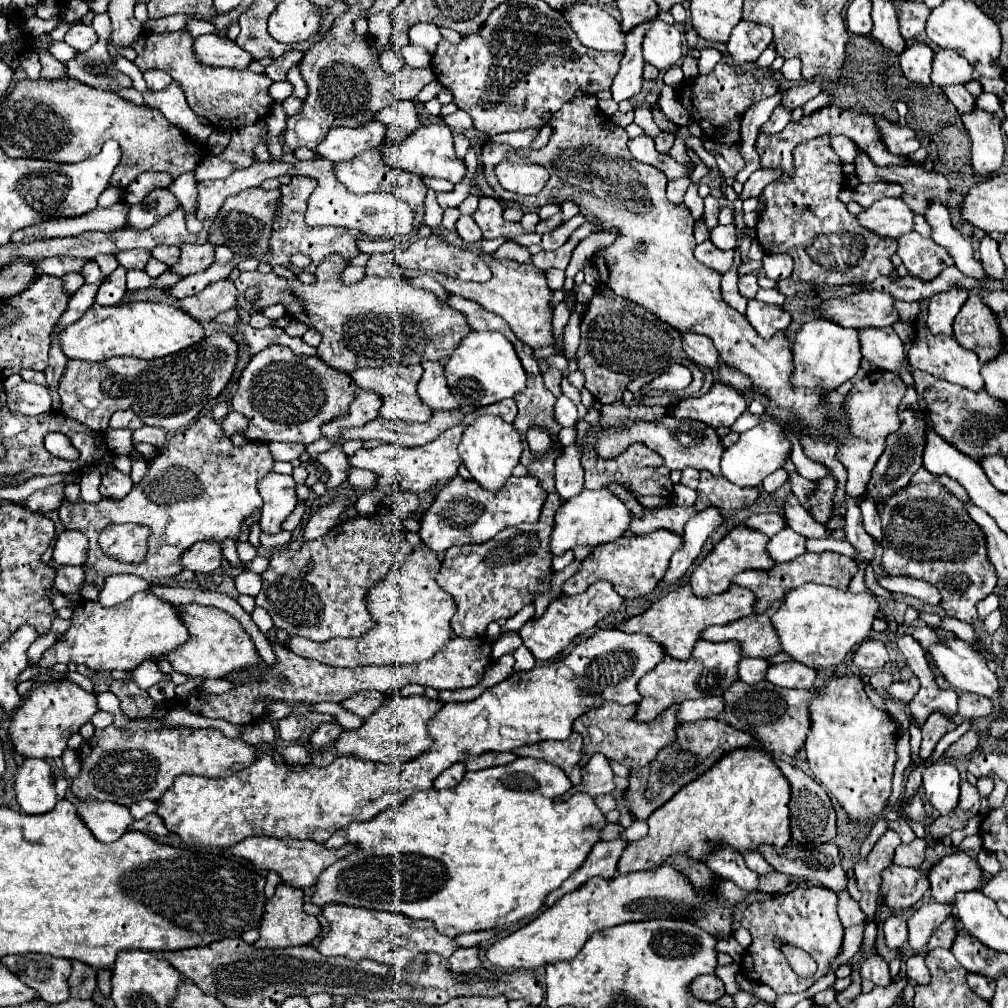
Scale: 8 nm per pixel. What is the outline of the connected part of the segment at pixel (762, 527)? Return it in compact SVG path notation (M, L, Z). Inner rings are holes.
M755 514L755 516L749 516L745 520L745 526L759 530L767 536L775 536L787 524L785 524L785 518L781 514Z

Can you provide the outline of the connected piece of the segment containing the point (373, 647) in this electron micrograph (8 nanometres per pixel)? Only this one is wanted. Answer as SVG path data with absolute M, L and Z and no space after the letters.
M429 548L413 550L403 564L393 566L391 572L367 592L367 610L375 622L367 634L361 638L335 638L327 642L289 636L289 650L335 668L357 668L365 664L403 666L429 660L453 636L449 620L455 614L455 604L453 598L435 582L439 568L441 562L435 552Z

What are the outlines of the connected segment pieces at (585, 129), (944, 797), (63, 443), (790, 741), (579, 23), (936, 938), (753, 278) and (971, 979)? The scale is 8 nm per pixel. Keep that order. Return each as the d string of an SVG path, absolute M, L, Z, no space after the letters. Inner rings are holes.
M595 96L573 98L571 104L565 104L559 112L555 112L555 116L551 116L549 126L553 128L553 136L551 136L549 144L547 144L545 148L541 148L541 150L515 150L515 148L501 146L501 144L491 144L491 142L487 142L487 144L481 148L481 158L483 158L485 168L487 168L487 164L489 164L489 166L495 166L495 164L499 164L499 162L503 162L503 160L515 162L515 156L519 156L519 160L523 160L523 162L533 162L533 164L539 164L539 166L547 168L547 172L549 172L549 180L547 180L545 188L543 188L537 196L517 196L517 194L511 194L511 192L507 192L507 190L503 190L501 184L497 184L497 178L495 178L493 168L487 168L487 182L489 182L489 186L491 186L491 188L493 188L503 200L507 200L507 202L517 202L517 204L521 204L521 206L525 206L525 208L541 208L541 206L545 206L545 204L561 204L561 202L565 202L565 200L571 200L573 204L579 206L579 212L585 216L587 222L595 222L595 224L599 224L599 230L607 230L607 232L609 232L611 228L617 228L617 230L619 230L617 240L615 240L611 246L605 246L605 248L595 250L593 256L591 256L591 264L599 270L599 280L601 280L607 288L611 288L617 296L623 296L623 298L627 298L627 300L631 300L631 302L635 302L635 304L645 306L649 312L653 312L655 316L659 316L659 320L671 324L671 326L677 328L679 332L697 332L697 334L705 334L705 336L709 336L709 338L713 340L713 344L715 344L719 356L721 356L721 362L725 362L725 364L729 364L729 366L733 366L733 368L737 368L737 370L741 370L741 372L745 372L745 374L751 378L753 386L755 386L759 392L763 392L763 394L771 400L767 412L769 412L771 416L775 416L777 420L781 420L783 424L791 424L791 426L797 426L797 424L803 424L803 426L809 426L809 424L811 424L811 426L821 426L821 424L825 422L825 416L827 416L827 410L823 408L823 394L821 394L819 390L793 388L791 382L789 382L789 378L791 378L791 374L793 374L793 362L791 362L791 360L793 360L793 354L791 354L791 350L789 350L789 340L783 336L783 332L777 334L777 336L773 336L769 342L763 340L763 338L751 328L749 320L747 320L743 314L739 314L737 310L733 310L733 308L721 298L721 288L719 288L721 274L715 272L715 270L711 270L711 268L705 268L705 266L699 264L699 262L695 260L695 256L693 256L693 250L695 250L693 224L695 224L695 220L693 220L691 212L687 210L685 204L671 204L671 202L665 198L665 186L667 186L667 178L665 178L665 174L663 174L661 170L657 170L657 168L653 168L653 172L651 172L651 166L647 166L647 164L643 164L643 162L637 162L637 160L631 156L631 152L629 152L629 148L627 148L627 132L625 132L623 128L619 128L617 124L613 124L605 114L599 112L597 98L595 98Z
M935 760L923 768L923 790L939 814L955 810L959 800L959 772L949 760Z
M47 434L43 444L45 444L49 454L53 454L61 460L77 460L79 458L77 448L73 448L71 440L65 434Z
M737 680L735 684L731 684L727 692L723 692L725 708L717 718L731 724L733 728L739 728L755 736L755 740L759 740L769 752L773 750L785 756L793 756L805 744L805 738L809 732L807 706L813 696L815 692L811 690L787 690L787 688L773 686L771 682L765 682L765 680L753 686Z
M575 2L559 10L563 18L575 28L579 42L593 50L625 50L625 34L619 22L603 8L589 6L585 2Z
M951 916L949 920L945 920L939 928L935 928L935 932L933 932L933 936L929 938L929 942L927 942L927 948L925 948L925 954L929 954L931 950L935 950L935 948L951 948L951 944L953 944L953 940L955 940L955 936L957 936L957 932L955 932L955 918Z
M755 272L745 274L745 276L739 278L739 292L741 292L741 296L751 300L751 298L755 298L757 290L759 290L759 286L757 286L757 274Z
M969 972L967 974L967 984L983 1000L991 1000L991 996L995 992L995 980L991 980L989 976L979 976L975 972Z

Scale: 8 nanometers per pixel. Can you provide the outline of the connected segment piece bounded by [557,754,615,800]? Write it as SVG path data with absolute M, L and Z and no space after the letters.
M603 754L591 756L587 766L583 766L583 780L579 786L573 786L569 794L557 798L557 800L567 800L575 792L587 792L589 796L599 796L599 794L609 794L615 784L613 784L613 772L609 768L609 760Z

